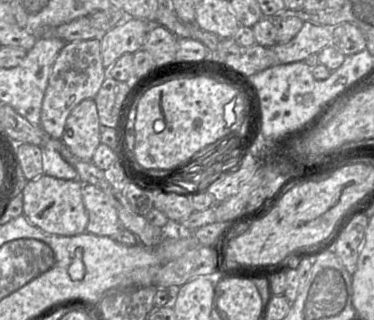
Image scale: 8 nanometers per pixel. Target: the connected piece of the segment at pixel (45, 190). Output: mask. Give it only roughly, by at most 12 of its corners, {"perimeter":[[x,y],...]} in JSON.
{"perimeter":[[27,181],[23,215],[44,232],[86,232],[83,184]]}

